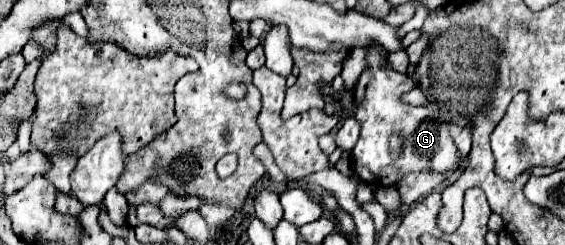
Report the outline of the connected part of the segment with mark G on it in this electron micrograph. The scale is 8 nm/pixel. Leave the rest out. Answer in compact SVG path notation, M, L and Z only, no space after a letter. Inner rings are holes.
M367 47L367 69L361 73L355 89L355 119L361 123L361 135L357 145L353 147L353 167L361 181L379 187L391 187L399 179L399 175L407 173L439 173L449 175L459 169L463 161L455 141L449 131L453 127L451 121L439 121L441 113L437 105L411 105L401 99L401 95L409 93L417 87L417 81L405 73L397 73L389 61L387 51L381 47ZM411 109L427 109L427 119ZM397 135L403 141L403 149L399 157L389 153L389 141Z

